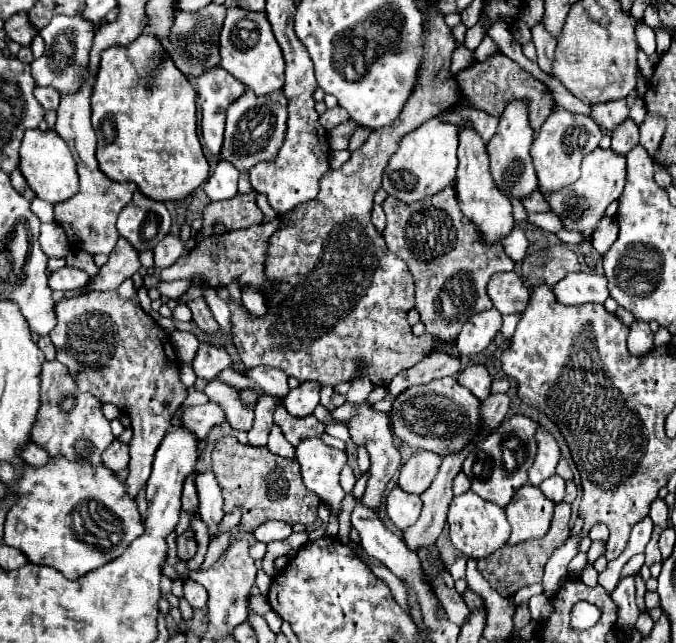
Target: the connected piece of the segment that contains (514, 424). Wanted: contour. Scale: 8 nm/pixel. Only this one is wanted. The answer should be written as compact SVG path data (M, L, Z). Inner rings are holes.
M515 415L503 421L495 435L483 439L481 447L475 445L463 461L463 473L469 477L473 493L499 507L505 507L511 501L513 493L527 483L527 469L535 459L535 427L539 425L529 417Z

